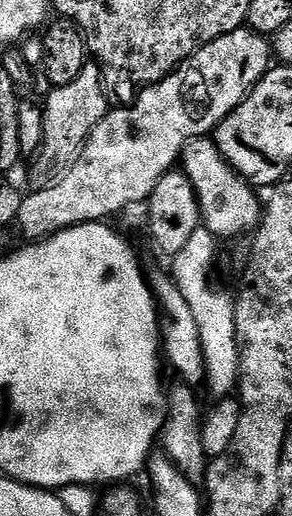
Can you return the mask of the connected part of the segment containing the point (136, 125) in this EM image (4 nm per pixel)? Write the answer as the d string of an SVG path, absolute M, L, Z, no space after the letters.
M243 29L233 31L208 45L204 45L195 55L191 55L182 66L168 77L150 87L143 87L129 105L107 110L106 116L92 129L78 162L56 185L39 191L31 190L20 205L17 226L27 235L27 240L41 241L50 235L60 233L81 223L100 223L109 220L109 215L130 207L133 203L145 204L156 181L164 177L166 171L175 170L182 158L184 145L190 139L210 135L234 112L250 95L255 85L272 66L272 43L265 35Z

